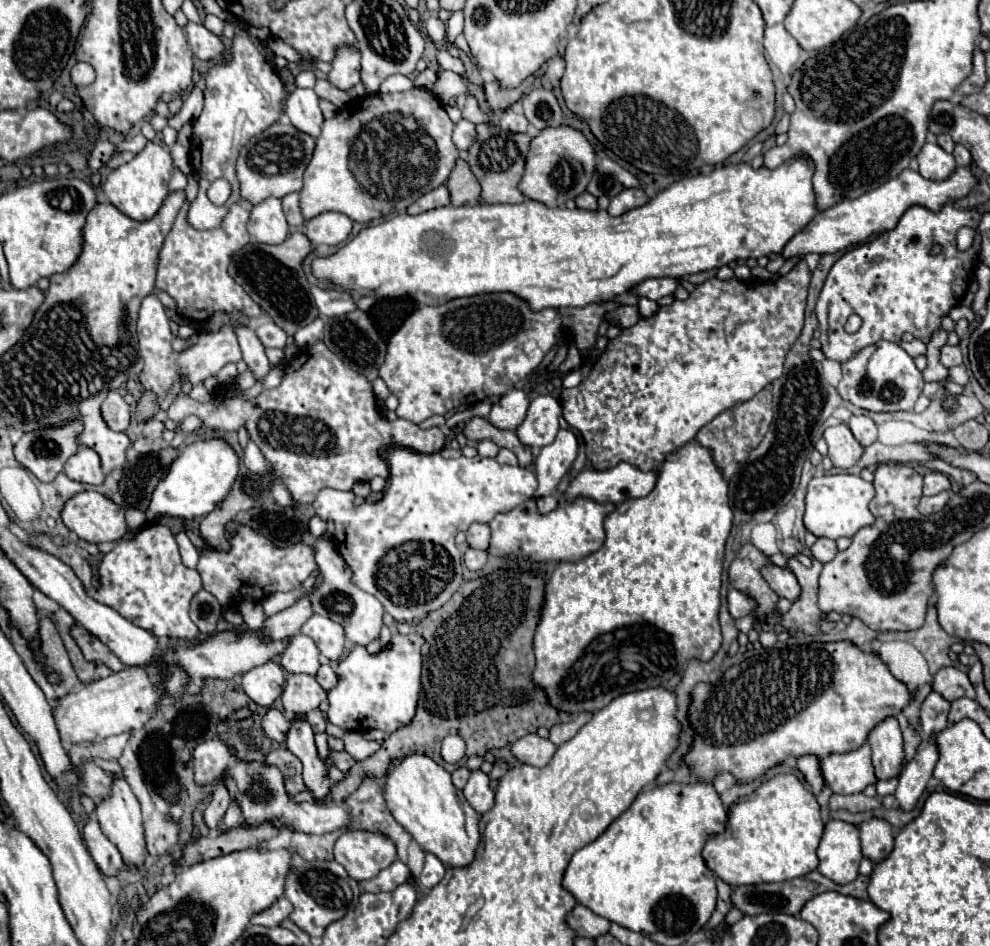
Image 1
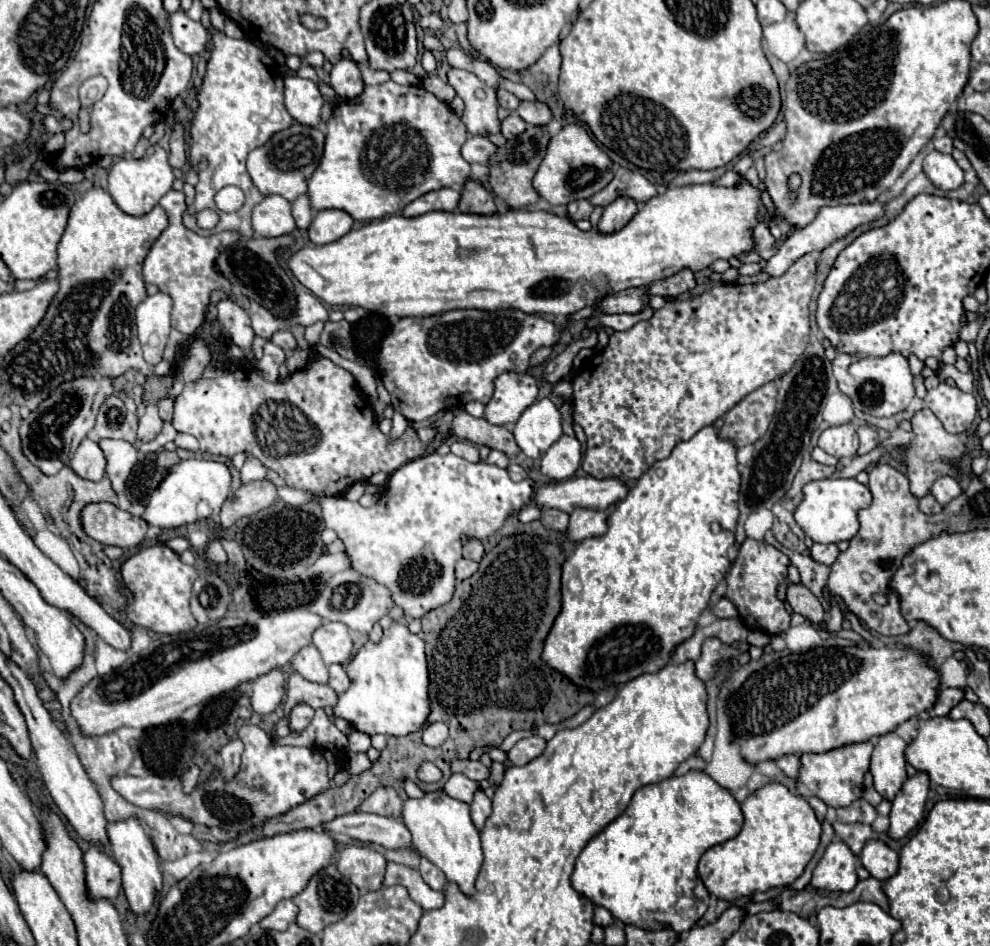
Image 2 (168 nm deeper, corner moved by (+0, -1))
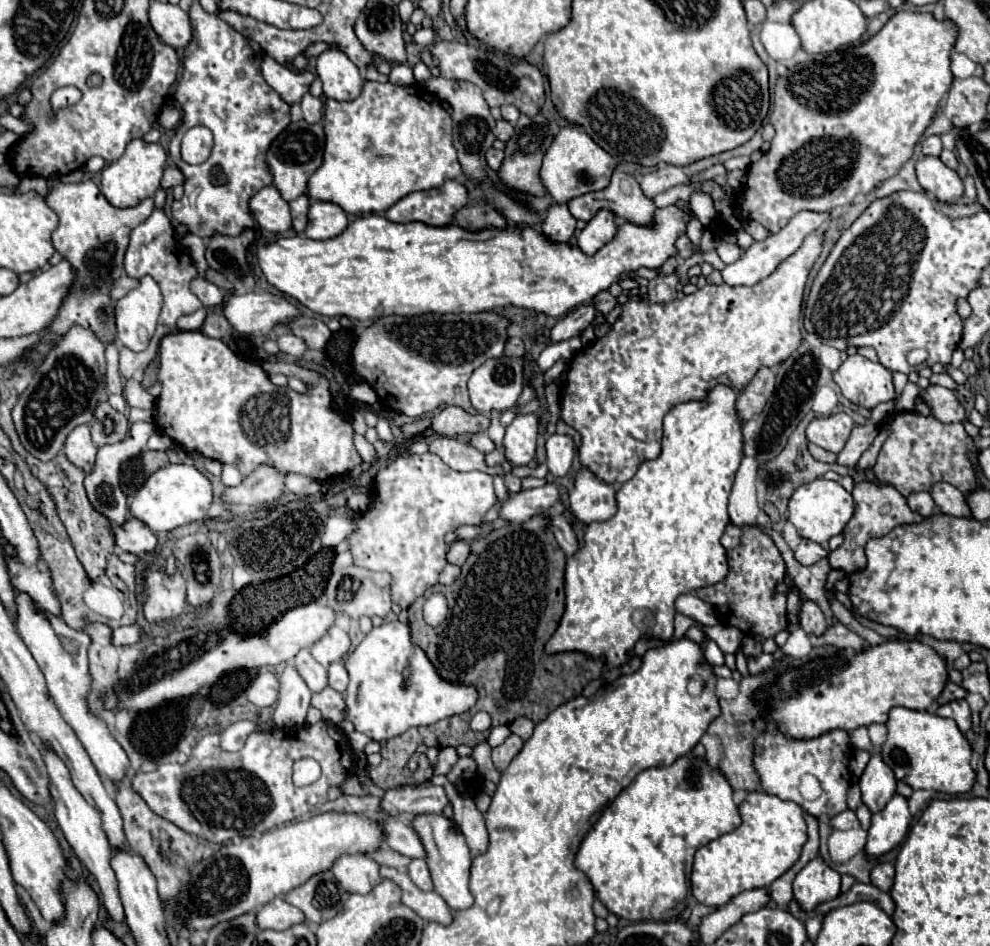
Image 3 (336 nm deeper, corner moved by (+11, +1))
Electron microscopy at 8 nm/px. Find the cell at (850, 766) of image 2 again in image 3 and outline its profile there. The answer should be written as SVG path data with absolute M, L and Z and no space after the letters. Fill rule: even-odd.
M771 726L765 730L761 752L753 754L753 770L757 772L759 784L767 794L775 794L781 800L791 800L815 818L819 818L821 814L833 818L833 814L839 814L841 810L847 808L847 788L851 782L849 774L851 756L853 756L853 746L845 730L831 730L809 740L795 740L785 736L777 726ZM803 774L811 774L819 780L823 788L819 798L805 800L801 796L799 782Z

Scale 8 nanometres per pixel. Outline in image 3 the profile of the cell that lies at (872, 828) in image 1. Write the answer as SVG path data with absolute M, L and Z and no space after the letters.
M877 864L871 872L871 882L873 886L877 886L879 890L889 892L893 886L893 878L895 878L895 868L891 864Z

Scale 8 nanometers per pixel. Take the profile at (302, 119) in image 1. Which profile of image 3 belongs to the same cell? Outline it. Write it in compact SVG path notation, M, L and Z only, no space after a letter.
M267 54L261 60L261 72L265 82L287 102L287 104L295 104L301 102L303 94L309 92L311 82L315 80L315 74L309 70L303 72L293 72L291 68L275 62L273 58L269 58Z

